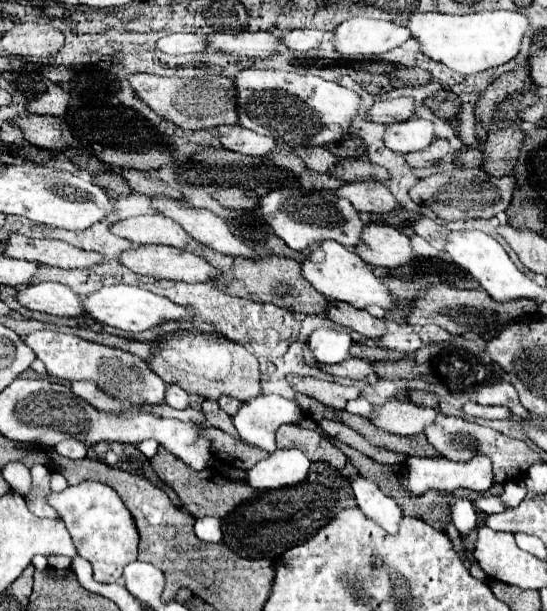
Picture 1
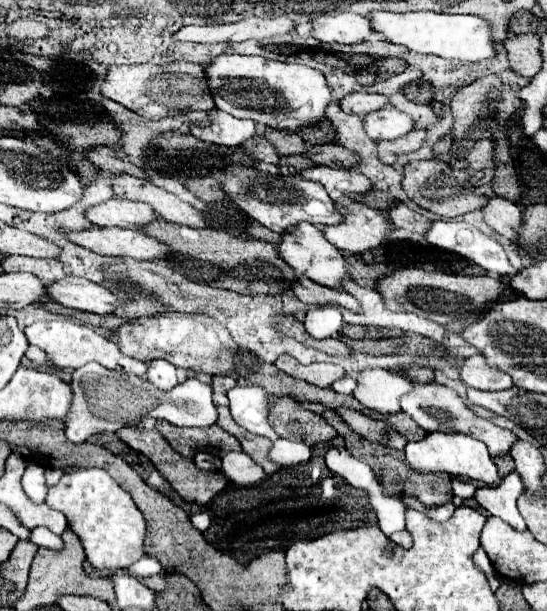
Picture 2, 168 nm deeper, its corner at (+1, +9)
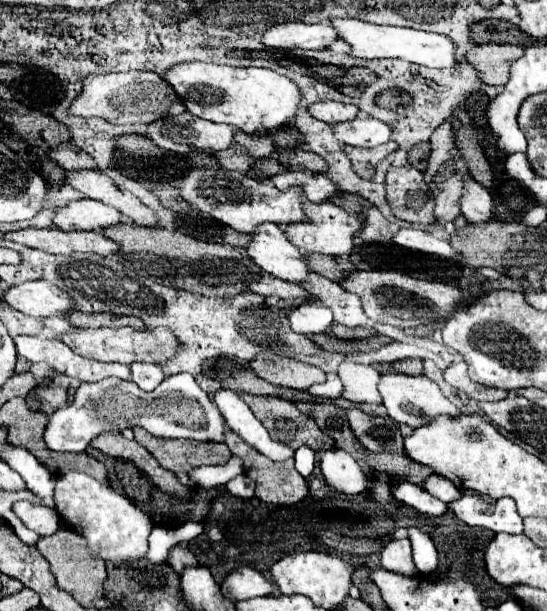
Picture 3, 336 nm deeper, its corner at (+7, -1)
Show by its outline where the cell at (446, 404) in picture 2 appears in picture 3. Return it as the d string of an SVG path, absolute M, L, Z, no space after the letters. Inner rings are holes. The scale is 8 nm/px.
M388 372L388 374L382 374L378 390L384 398L382 404L386 406L388 416L400 424L408 424L410 428L426 426L428 422L432 422L438 416L450 416L450 418L460 416L460 410L440 392L438 384L428 380L426 376L406 376L406 374L398 374L398 372Z

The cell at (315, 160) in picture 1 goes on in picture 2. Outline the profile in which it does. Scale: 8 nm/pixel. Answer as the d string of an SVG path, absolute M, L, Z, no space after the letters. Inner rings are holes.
M266 128L264 130L264 138L268 142L272 142L274 148L278 148L276 152L280 152L282 156L290 156L290 154L304 154L306 152L306 142L296 134L296 132L280 132L280 130L272 130Z

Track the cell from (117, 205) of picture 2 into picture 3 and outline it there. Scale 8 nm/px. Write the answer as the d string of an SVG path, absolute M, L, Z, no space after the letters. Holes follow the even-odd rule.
M76 200L68 206L60 208L54 216L54 224L64 232L102 232L102 228L110 228L122 222L122 214L112 206L106 206L98 200Z

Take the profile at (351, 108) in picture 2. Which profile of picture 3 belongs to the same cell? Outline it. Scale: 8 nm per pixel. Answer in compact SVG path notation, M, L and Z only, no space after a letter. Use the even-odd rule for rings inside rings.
M318 102L310 106L310 114L322 122L338 124L338 122L354 120L358 116L358 106L342 104L342 102Z

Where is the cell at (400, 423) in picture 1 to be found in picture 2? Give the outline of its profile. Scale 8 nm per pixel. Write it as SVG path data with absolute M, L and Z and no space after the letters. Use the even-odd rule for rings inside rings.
M364 368L356 382L354 398L380 414L400 412L400 396L412 390L410 382L402 374L394 374L384 368Z

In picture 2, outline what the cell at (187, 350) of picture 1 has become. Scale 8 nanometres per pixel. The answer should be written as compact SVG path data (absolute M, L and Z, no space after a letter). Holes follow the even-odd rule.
M166 312L146 318L132 318L130 322L118 326L112 338L118 348L136 360L168 360L176 368L184 370L204 370L208 374L230 374L236 370L236 354L238 344L232 340L230 332L218 322L202 316L202 314L182 314L182 312Z

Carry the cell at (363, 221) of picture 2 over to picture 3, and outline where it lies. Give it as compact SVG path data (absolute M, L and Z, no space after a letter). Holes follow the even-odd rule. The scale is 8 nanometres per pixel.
M306 202L304 206L306 216L310 218L308 224L296 222L284 228L284 232L288 234L288 238L300 246L300 250L304 252L318 252L318 254L328 254L328 256L350 256L354 250L354 238L360 234L360 230L364 228L362 220L348 214L344 208L332 204L332 202L322 202L322 204L312 204Z

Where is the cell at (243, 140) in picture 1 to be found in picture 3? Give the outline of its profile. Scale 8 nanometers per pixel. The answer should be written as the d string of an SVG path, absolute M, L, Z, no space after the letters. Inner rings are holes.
M184 112L180 116L164 116L158 122L152 122L148 126L146 136L160 148L164 150L172 150L176 154L190 154L190 152L208 152L208 154L216 154L222 150L228 150L234 142L234 126L230 124L216 124L210 120L202 120L202 118L194 118L190 112Z

